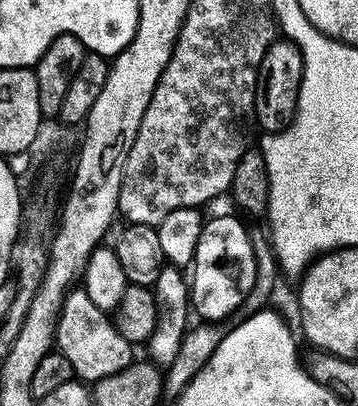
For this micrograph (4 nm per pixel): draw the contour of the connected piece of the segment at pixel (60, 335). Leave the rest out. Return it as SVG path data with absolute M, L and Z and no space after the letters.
M82 290L69 291L64 300L64 309L60 311L60 321L56 327L55 347L68 359L73 373L84 382L110 378L110 374L118 374L134 360L133 345L122 338L109 313L94 306L94 302L90 302L90 298Z

